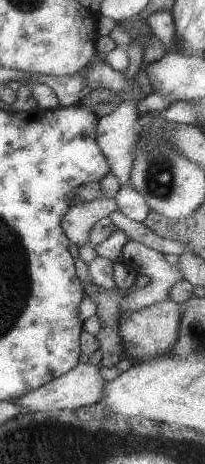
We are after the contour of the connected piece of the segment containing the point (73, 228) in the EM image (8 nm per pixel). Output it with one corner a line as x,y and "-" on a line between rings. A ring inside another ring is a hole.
92,199
91,201
76,201
70,203
68,211
60,217
60,227
64,236
75,246
88,244
88,231
90,227
110,213
116,211
114,199

